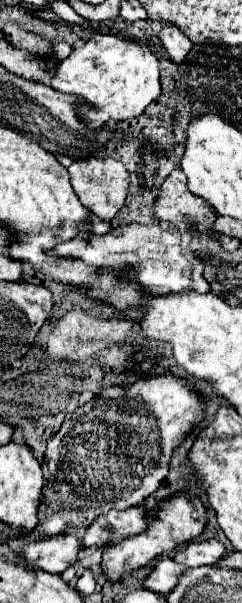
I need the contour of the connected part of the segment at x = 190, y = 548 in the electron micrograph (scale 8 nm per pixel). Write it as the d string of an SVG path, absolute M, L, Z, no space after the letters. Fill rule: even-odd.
M206 540L206 542L198 542L198 544L186 544L184 548L176 550L176 554L172 556L174 562L184 564L184 566L206 566L212 562L218 562L224 556L226 548L216 540Z

